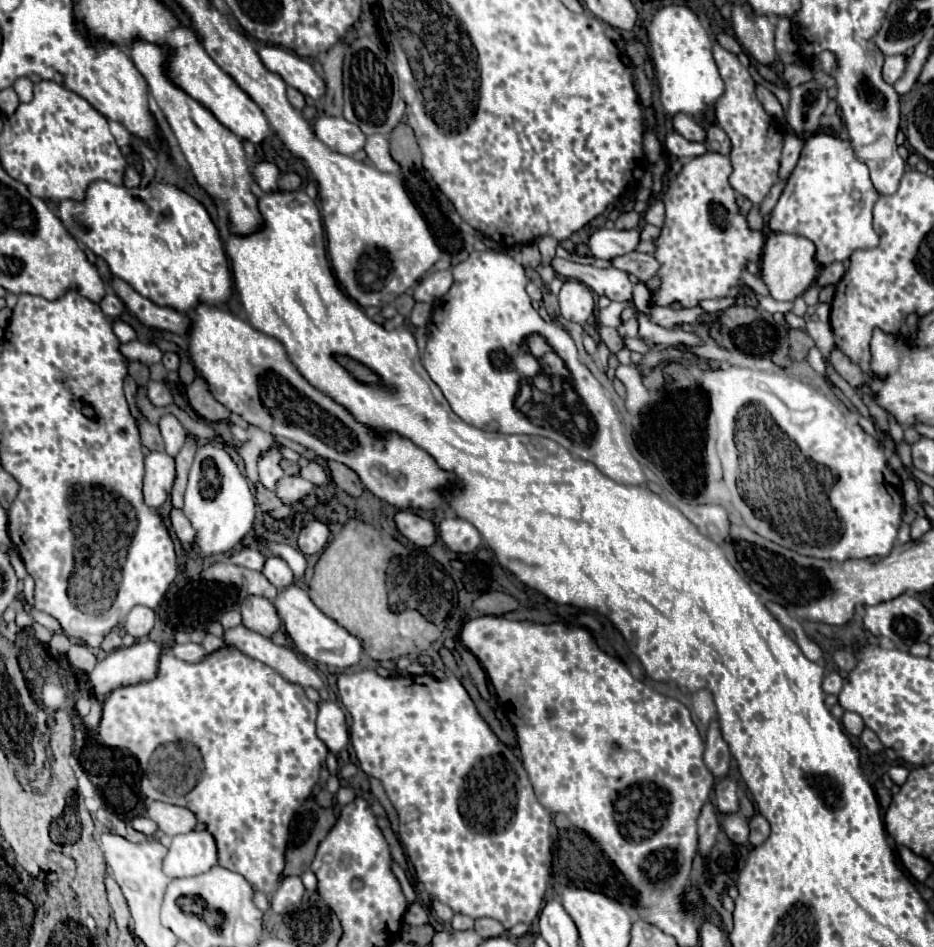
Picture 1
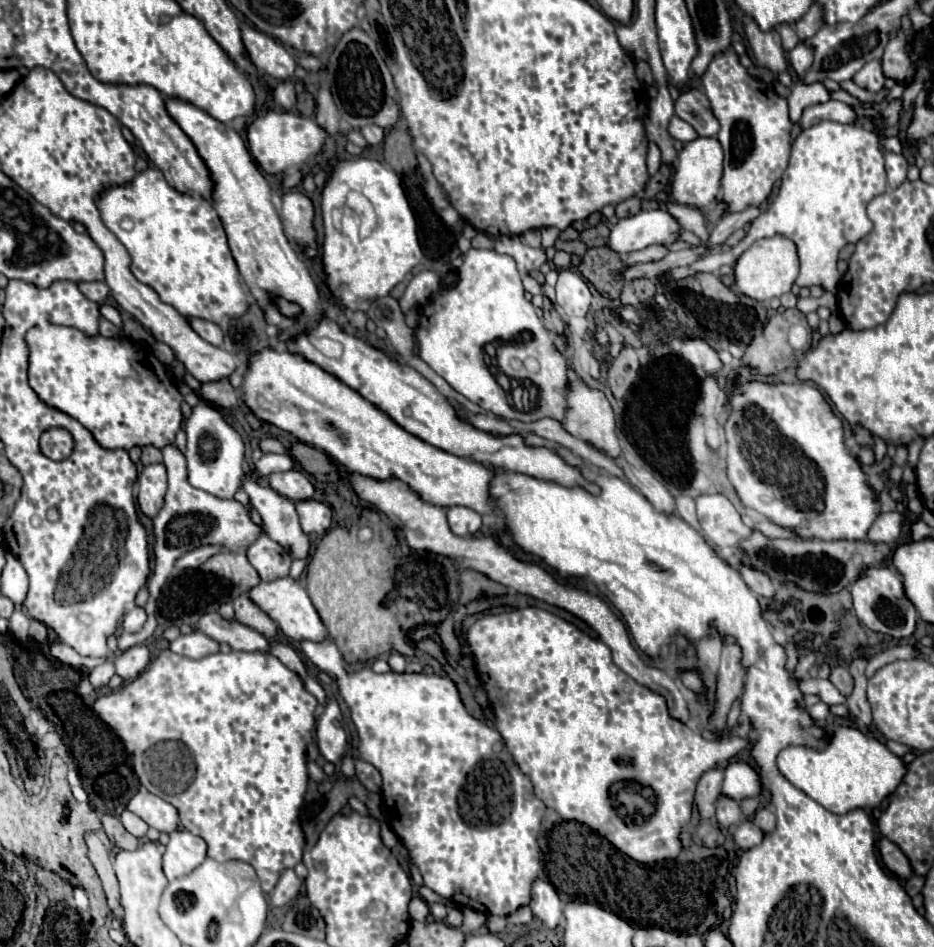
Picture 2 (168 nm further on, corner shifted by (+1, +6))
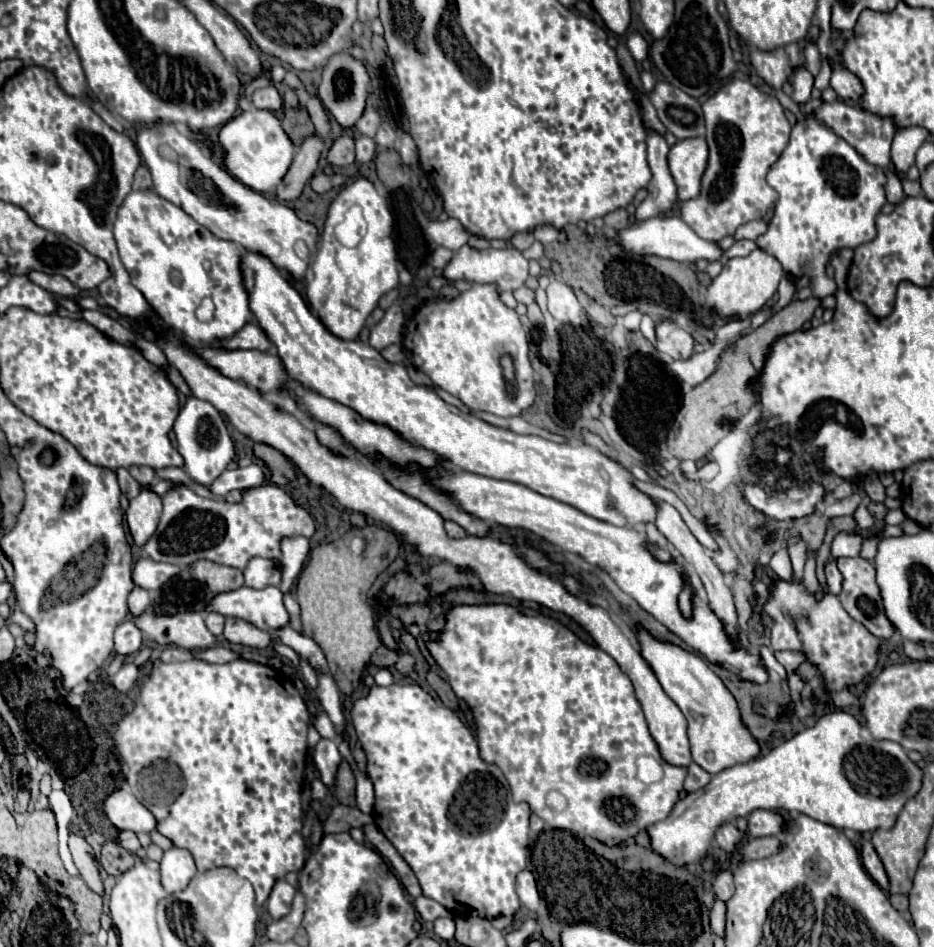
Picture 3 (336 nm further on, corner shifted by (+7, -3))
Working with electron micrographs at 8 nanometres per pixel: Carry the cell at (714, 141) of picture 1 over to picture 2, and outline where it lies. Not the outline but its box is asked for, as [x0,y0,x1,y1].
[674,89,718,137]

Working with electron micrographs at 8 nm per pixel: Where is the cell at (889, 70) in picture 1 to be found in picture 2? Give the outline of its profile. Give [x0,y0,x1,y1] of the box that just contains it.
[854,59,884,91]

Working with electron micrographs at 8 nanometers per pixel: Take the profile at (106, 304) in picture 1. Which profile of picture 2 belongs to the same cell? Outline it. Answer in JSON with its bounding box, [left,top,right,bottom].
[78,281,110,305]

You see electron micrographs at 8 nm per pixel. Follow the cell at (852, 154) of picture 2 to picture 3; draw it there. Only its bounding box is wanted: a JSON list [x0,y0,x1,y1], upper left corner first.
[756,116,886,298]

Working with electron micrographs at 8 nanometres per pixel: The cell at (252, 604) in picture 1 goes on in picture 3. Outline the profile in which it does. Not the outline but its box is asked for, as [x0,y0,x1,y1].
[224,618,272,648]

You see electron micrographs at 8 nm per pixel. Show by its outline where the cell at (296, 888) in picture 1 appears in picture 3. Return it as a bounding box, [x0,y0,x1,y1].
[266,880,296,920]

